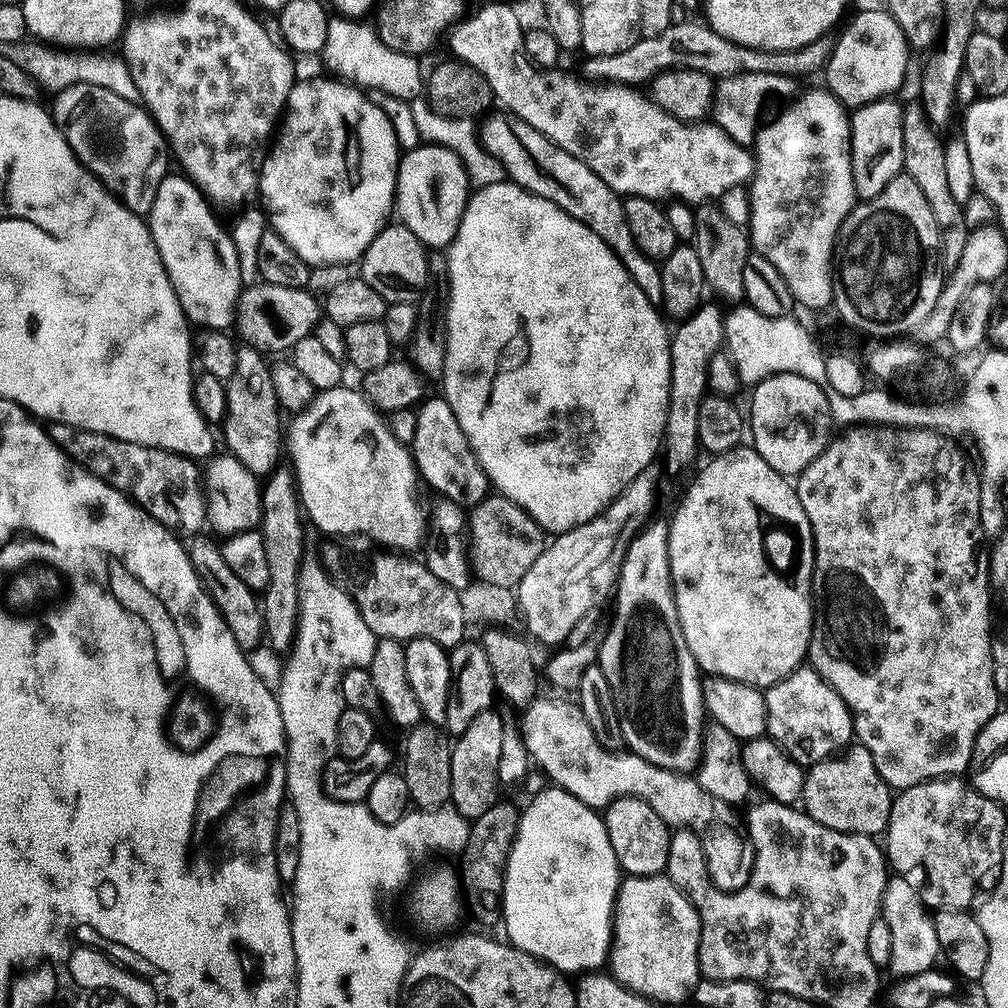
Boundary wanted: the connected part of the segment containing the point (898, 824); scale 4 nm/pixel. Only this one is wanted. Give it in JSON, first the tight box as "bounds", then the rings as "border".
{"bounds":[886,778,1005,910],"border":[[[941,778],[939,780],[927,780],[921,784],[915,784],[909,788],[897,791],[892,801],[892,809],[890,810],[890,818],[888,819],[888,827],[886,829],[886,837],[888,836],[888,848],[886,844],[886,860],[890,865],[891,871],[898,876],[907,876],[909,878],[915,877],[915,872],[920,872],[920,876],[924,879],[924,885],[919,885],[918,891],[920,893],[920,900],[924,903],[924,907],[929,910],[938,908],[963,908],[969,907],[968,903],[972,899],[975,901],[976,883],[987,874],[988,871],[995,869],[999,865],[1004,852],[1004,812],[1005,809],[999,803],[990,798],[986,798],[981,793],[975,791],[971,783],[964,784],[960,778]]]}

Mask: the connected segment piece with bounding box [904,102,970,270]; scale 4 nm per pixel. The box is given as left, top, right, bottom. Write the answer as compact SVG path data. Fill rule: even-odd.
M923 103L907 105L904 108L904 172L914 178L914 182L918 182L918 187L922 189L922 194L926 194L926 202L930 202L930 210L934 210L934 218L940 227L940 259L945 269L951 270L958 262L958 258L962 256L962 249L966 246L966 238L970 231L964 222L964 210L961 201L956 200L956 196L952 193L952 180L948 177L948 160L944 157L944 144L940 141L940 136L936 132L928 113L925 111Z

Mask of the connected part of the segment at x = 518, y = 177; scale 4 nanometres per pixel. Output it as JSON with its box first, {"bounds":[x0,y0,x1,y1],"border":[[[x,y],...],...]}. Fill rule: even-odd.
{"bounds":[478,110,662,305],"border":[[[507,110],[499,111],[493,116],[488,114],[483,117],[484,125],[479,125],[478,135],[481,146],[504,168],[507,179],[535,196],[554,202],[554,206],[566,210],[566,214],[594,230],[594,234],[598,234],[598,238],[602,238],[602,242],[606,242],[606,246],[610,246],[612,253],[624,263],[634,282],[638,282],[642,294],[646,294],[652,304],[659,305],[662,301],[660,269],[657,261],[646,258],[646,254],[638,250],[634,234],[630,234],[630,226],[626,222],[620,193],[606,186],[606,182],[602,182],[602,178],[586,166],[586,162],[557,148],[553,140],[546,138],[546,134],[534,130],[534,126],[522,122],[522,118],[513,116]]]}

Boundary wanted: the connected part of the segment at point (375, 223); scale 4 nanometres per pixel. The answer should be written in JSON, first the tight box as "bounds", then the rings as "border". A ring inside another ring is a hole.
{"bounds":[258,78,402,270],"border":[[[336,78],[327,79],[301,79],[290,90],[278,135],[260,167],[258,189],[259,199],[264,199],[262,208],[270,228],[302,258],[302,262],[316,270],[359,261],[370,242],[374,242],[389,219],[388,211],[391,213],[394,208],[396,169],[402,155],[383,110],[361,89]]]}

